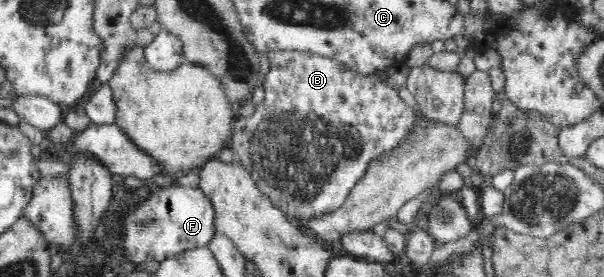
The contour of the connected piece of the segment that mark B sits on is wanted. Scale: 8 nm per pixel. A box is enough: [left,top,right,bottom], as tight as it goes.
[229,50,410,220]

